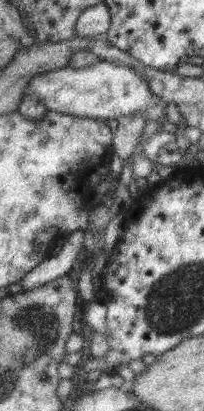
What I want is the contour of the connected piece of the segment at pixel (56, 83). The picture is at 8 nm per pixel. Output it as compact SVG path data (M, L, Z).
M101 59L87 68L74 70L65 66L36 75L28 81L21 94L33 95L35 99L39 99L39 103L43 103L46 110L67 113L77 118L99 119L107 122L119 116L131 116L139 112L139 114L145 114L147 120L153 120L153 122L163 118L164 126L173 130L173 127L168 126L166 121L166 104L149 91L144 76L140 76L133 68L116 66Z

